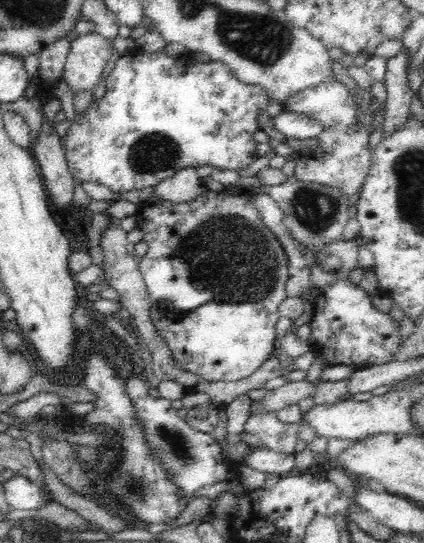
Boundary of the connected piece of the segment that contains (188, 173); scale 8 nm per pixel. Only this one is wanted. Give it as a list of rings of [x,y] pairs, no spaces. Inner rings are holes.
[[[189,167],[180,170],[171,178],[164,179],[155,184],[154,192],[149,195],[147,202],[158,202],[167,200],[168,202],[190,202],[198,198],[200,194],[208,192],[208,187],[198,179],[198,170]]]

